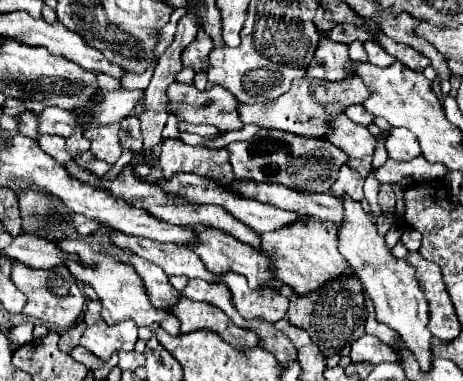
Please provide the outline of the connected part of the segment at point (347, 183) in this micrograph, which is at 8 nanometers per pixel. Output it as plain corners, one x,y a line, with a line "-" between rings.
343,165
339,171
339,179
331,187
331,195
351,197
353,201
361,201
363,199
363,177
349,165

